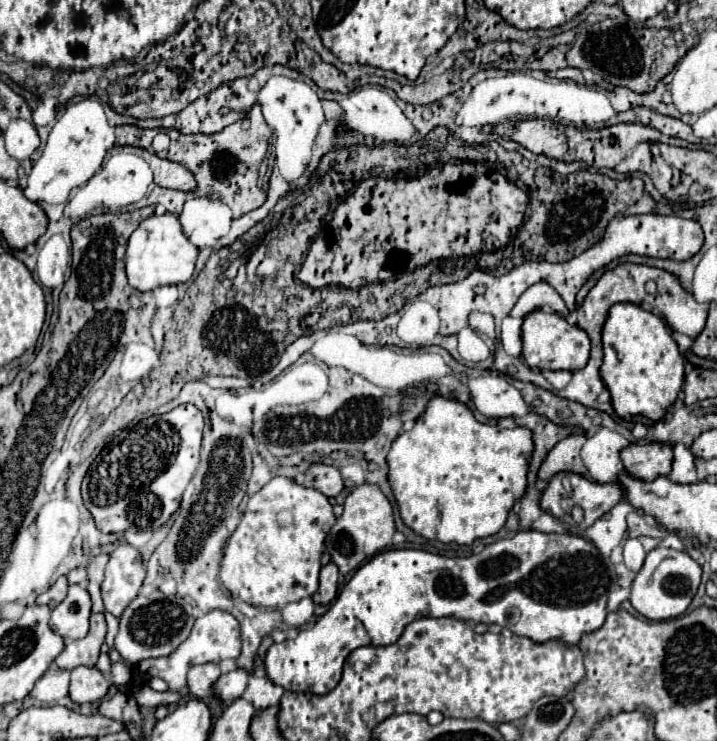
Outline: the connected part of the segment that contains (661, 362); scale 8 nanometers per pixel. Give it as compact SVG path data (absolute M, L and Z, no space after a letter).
M629 302L615 304L603 328L603 352L601 378L611 392L615 414L623 420L643 416L649 420L645 424L659 422L683 388L685 366L685 358L679 352L665 320Z

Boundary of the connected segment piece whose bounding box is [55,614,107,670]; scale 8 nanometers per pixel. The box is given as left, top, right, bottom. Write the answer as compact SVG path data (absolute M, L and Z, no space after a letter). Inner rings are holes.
M91 614L91 626L89 634L81 640L73 640L65 644L65 650L55 658L55 664L61 670L73 670L77 666L95 666L99 658L101 644L105 642L105 616L103 614Z

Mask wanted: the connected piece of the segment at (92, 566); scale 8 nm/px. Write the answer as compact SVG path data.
M99 554L99 556L91 558L91 562L87 564L87 592L93 602L93 612L105 610L103 600L101 600L101 582L103 582L103 572L105 572L107 560L109 560L107 554Z

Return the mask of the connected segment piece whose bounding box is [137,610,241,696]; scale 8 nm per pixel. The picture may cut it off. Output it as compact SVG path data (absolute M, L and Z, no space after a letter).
M211 610L205 616L195 620L195 626L189 634L189 638L177 648L173 650L169 656L165 658L151 658L151 660L143 660L137 668L141 668L141 682L149 680L149 678L163 678L169 680L169 684L175 684L177 692L183 692L189 696L189 688L185 686L185 676L189 672L191 666L195 664L207 664L207 662L223 662L227 658L237 658L241 654L241 630L239 630L239 622L223 610Z

